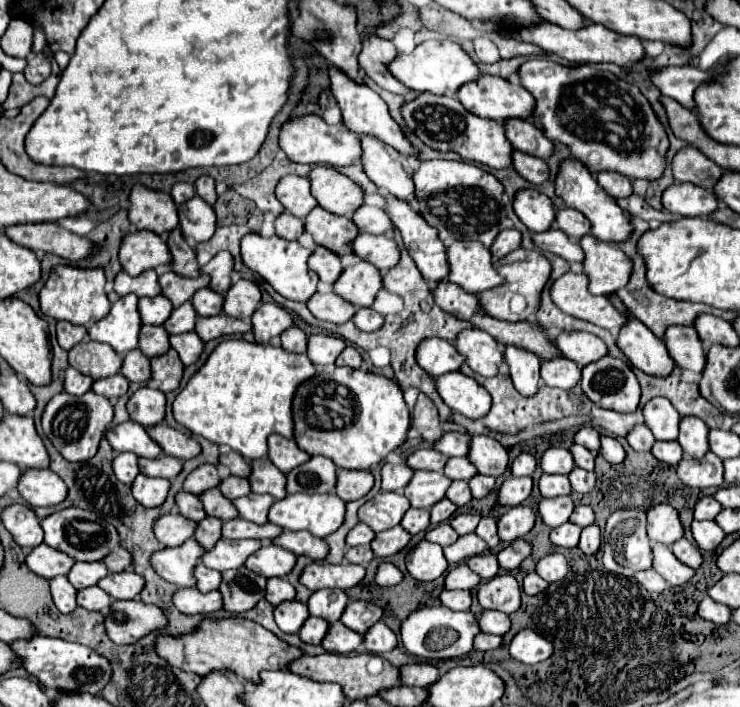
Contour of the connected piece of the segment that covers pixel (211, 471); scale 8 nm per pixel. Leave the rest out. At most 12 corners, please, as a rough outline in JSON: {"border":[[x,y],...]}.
{"border":[[213,464],[197,466],[183,482],[183,490],[199,494],[221,482]]}

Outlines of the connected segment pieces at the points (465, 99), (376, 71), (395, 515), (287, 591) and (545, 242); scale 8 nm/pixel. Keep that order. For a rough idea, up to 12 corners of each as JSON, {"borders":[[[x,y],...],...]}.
{"borders":[[[489,74],[455,98],[493,120],[527,118],[535,104],[523,86]],[[367,34],[359,52],[361,70],[393,94],[409,90],[385,68],[395,46]],[[379,492],[359,508],[373,532],[397,526],[409,510],[399,492]],[[285,578],[267,580],[267,602],[275,606],[295,598],[295,588]],[[557,228],[531,234],[541,252],[551,252],[567,262],[581,262],[577,242]]]}

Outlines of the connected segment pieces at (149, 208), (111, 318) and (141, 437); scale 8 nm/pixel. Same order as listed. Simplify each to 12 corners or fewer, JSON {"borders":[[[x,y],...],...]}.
{"borders":[[[135,184],[129,220],[137,230],[169,232],[179,224],[165,192]],[[121,296],[87,328],[117,354],[137,348],[137,296]],[[133,420],[105,432],[117,452],[161,456],[157,442]]]}

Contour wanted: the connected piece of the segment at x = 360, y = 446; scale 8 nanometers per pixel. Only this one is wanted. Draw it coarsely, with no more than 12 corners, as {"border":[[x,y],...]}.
{"border":[[319,372],[293,396],[293,440],[367,470],[411,418],[385,376]]}

